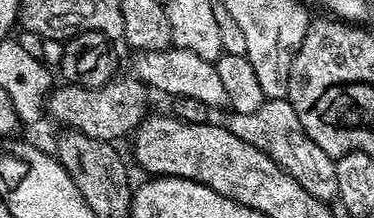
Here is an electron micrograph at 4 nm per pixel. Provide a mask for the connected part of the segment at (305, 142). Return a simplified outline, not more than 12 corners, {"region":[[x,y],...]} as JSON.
{"region":[[289,99],[233,112],[235,138],[263,150],[326,202],[337,166],[311,142]]}

